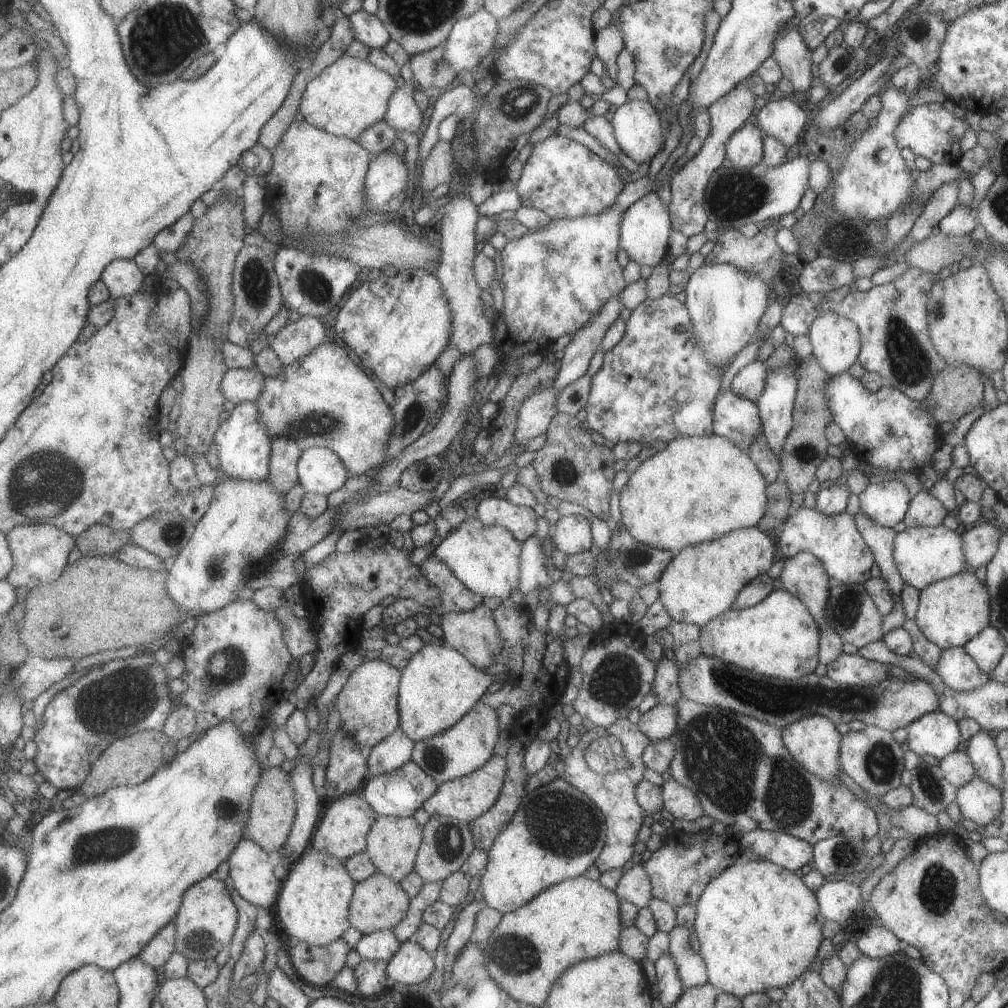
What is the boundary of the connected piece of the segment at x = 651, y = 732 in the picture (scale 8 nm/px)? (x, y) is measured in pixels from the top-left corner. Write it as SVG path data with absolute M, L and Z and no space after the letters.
M655 705L641 714L638 726L651 741L669 739L676 734L678 710L675 705Z

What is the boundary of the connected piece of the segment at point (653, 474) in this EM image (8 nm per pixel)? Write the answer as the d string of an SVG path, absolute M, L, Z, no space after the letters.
M715 433L709 436L679 437L666 444L655 456L644 460L636 471L629 476L627 484L622 488L619 504L623 525L632 535L632 538L635 538L640 544L646 544L646 546L669 550L674 556L685 546L694 546L694 544L700 544L701 542L710 542L716 540L716 538L722 538L722 536L733 530L757 526L758 522L760 522L761 518L766 514L766 509L769 506L765 478L762 476L760 470L758 470L756 464L752 462L752 458L750 458L744 448L732 443L728 438L716 435Z

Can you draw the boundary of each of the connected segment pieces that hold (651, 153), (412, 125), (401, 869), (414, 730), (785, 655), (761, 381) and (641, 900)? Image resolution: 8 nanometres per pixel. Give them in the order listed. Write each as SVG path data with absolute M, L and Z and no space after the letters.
M630 100L618 106L612 127L620 149L638 165L652 160L663 148L660 112L649 101Z
M405 84L394 94L386 120L398 130L398 133L407 130L417 135L424 128L426 116L422 112L420 104L416 102L414 84Z
M379 816L369 837L369 853L380 872L402 882L417 867L419 852L424 844L425 826L414 817Z
M445 642L437 645L427 644L414 654L410 666L403 670L404 676L401 682L401 715L402 728L415 743L436 738L440 734L446 734L452 730L476 705L488 694L490 686L494 684L497 675L487 674L484 669L477 667L475 663L462 654L459 650Z
M776 589L754 606L726 610L701 627L699 635L702 654L772 678L802 678L819 663L820 629L804 602L785 589Z
M759 360L749 363L733 377L731 390L734 392L734 395L756 403L766 386L766 376L766 363Z
M642 863L634 865L618 881L615 890L620 900L628 900L636 907L648 907L653 898L652 886L648 872Z

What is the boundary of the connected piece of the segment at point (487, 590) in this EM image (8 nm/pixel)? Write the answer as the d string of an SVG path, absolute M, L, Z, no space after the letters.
M470 517L466 524L454 530L450 536L447 536L443 543L435 550L437 554L456 574L458 578L468 586L485 597L498 597L505 600L515 590L522 588L522 553L525 544L516 538L516 535L505 526L488 526L485 522L476 517Z

